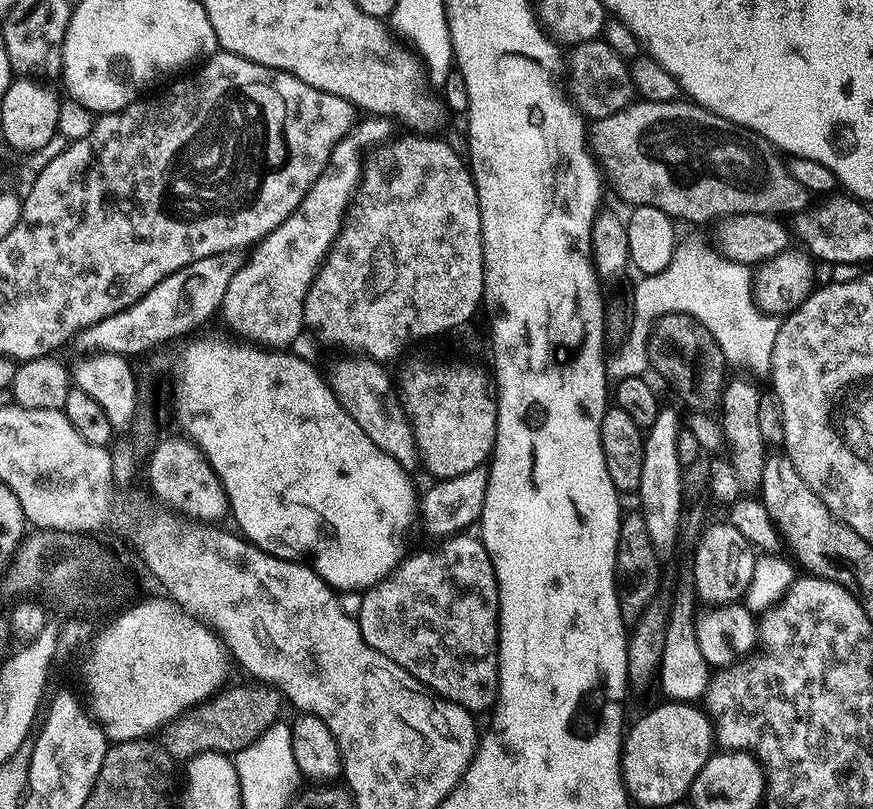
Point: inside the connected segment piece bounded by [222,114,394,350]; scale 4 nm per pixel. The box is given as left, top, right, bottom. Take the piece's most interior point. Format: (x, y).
(264, 303)

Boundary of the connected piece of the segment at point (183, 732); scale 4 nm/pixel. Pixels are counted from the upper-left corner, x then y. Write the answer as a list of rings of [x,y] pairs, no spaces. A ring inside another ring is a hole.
[[[259,682],[249,685],[231,685],[167,725],[162,734],[162,743],[172,758],[178,762],[186,762],[202,752],[233,755],[246,749],[276,724],[281,719],[282,708],[286,706],[283,693],[271,685]]]

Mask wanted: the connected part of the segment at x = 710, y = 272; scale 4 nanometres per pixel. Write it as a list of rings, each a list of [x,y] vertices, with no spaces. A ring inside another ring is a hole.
[[[681,239],[673,250],[669,265],[660,273],[639,277],[632,292],[632,325],[623,337],[624,352],[612,360],[609,381],[644,376],[650,368],[648,339],[659,320],[669,316],[686,316],[697,320],[714,338],[729,365],[746,368],[755,377],[767,377],[772,370],[774,340],[778,338],[781,317],[766,313],[753,296],[753,269],[739,264],[704,240]]]

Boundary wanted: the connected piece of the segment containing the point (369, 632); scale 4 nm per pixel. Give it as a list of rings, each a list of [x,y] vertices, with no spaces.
[[[457,534],[441,539],[437,544],[440,545],[430,549],[429,552],[416,552],[413,556],[411,553],[401,560],[388,576],[363,593],[358,617],[362,638],[374,650],[378,650],[378,654],[386,654],[386,658],[398,662],[398,666],[402,666],[414,678],[421,680],[425,688],[435,692],[441,700],[462,706],[473,714],[487,713],[500,695],[500,599],[494,566],[490,562],[490,554],[486,554],[486,546],[480,541],[479,535]]]

